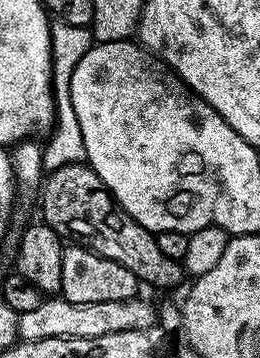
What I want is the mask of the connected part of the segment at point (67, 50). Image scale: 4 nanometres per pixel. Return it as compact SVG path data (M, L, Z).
M51 19L50 37L52 38L56 127L49 133L50 141L45 141L42 150L42 166L47 173L60 170L60 166L83 163L86 159L84 133L80 131L80 122L76 122L76 106L72 106L72 70L76 70L76 62L80 62L80 58L84 58L84 54L88 54L88 50L92 47L92 32L89 27L81 28L63 20Z

